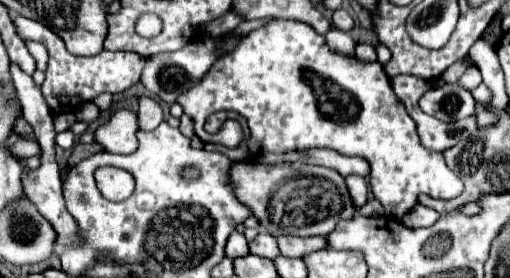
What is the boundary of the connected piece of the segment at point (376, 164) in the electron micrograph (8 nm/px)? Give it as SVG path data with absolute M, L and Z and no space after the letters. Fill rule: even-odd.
M273 20L271 24L249 32L229 56L221 58L211 68L201 84L187 90L187 94L181 94L177 102L185 114L195 120L195 134L203 142L209 142L209 134L203 130L207 116L219 110L235 110L249 122L249 150L253 156L325 146L343 156L369 160L371 192L383 204L385 214L395 220L401 220L409 210L413 210L419 194L451 200L463 192L463 182L447 168L443 154L421 146L415 122L407 114L403 102L395 96L387 74L383 74L383 66L379 62L367 64L357 58L335 54L323 36L315 34L311 26L295 20Z

